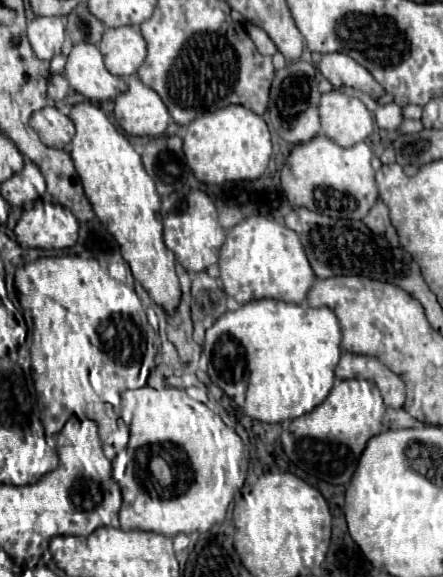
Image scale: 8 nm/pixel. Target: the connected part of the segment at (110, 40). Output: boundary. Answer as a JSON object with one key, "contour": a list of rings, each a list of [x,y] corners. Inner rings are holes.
{"contour":[[[120,26],[108,28],[100,42],[100,52],[104,56],[106,70],[114,76],[136,74],[138,66],[146,58],[146,42],[142,38],[140,26]]]}

